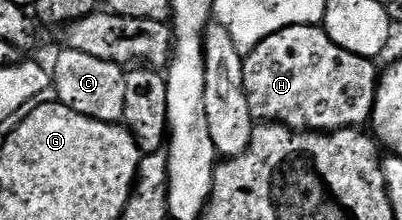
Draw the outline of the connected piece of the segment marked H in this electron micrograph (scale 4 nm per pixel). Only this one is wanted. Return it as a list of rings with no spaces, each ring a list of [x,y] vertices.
[[[295,25],[268,36],[244,57],[243,87],[253,118],[260,123],[279,123],[305,133],[339,133],[341,129],[364,127],[375,109],[379,70],[371,58],[362,57],[334,42],[323,26]]]

